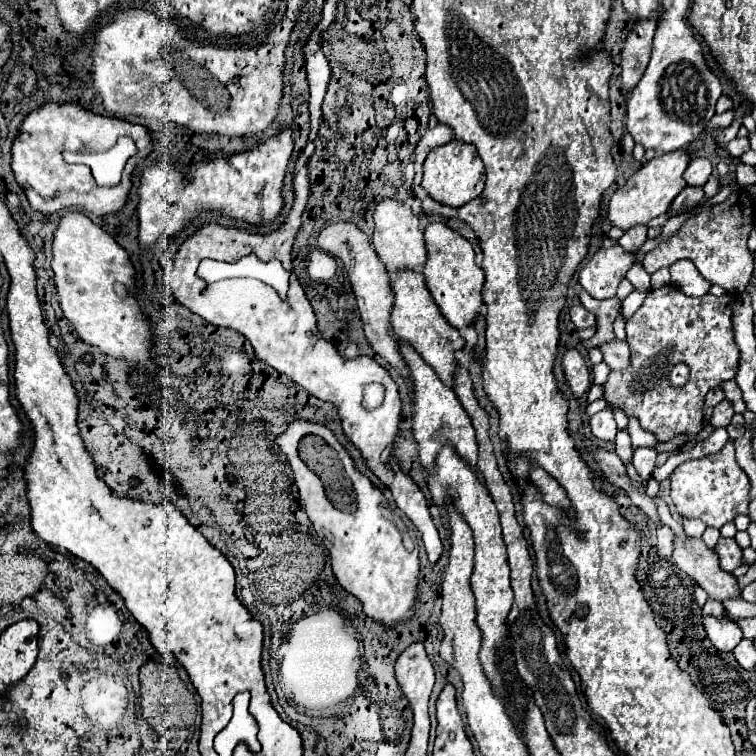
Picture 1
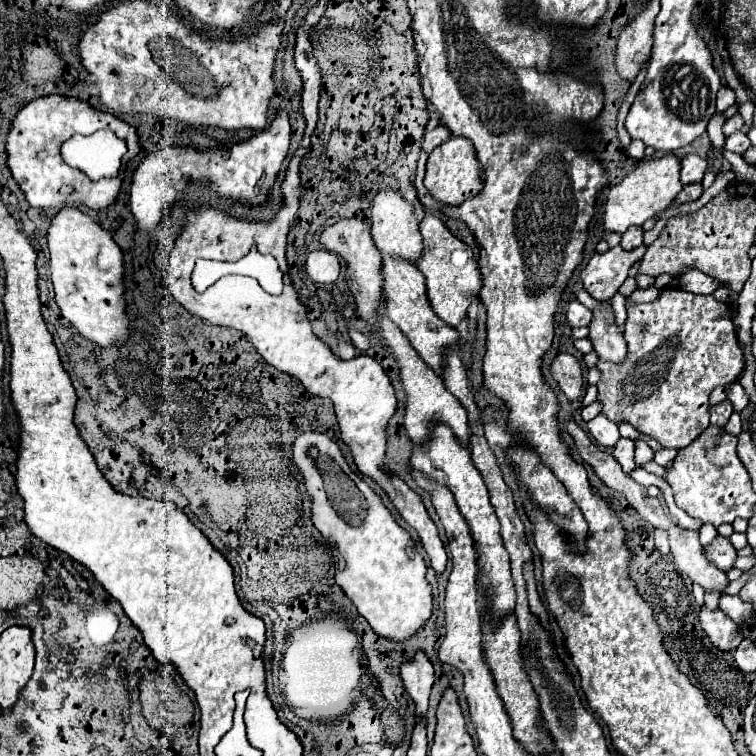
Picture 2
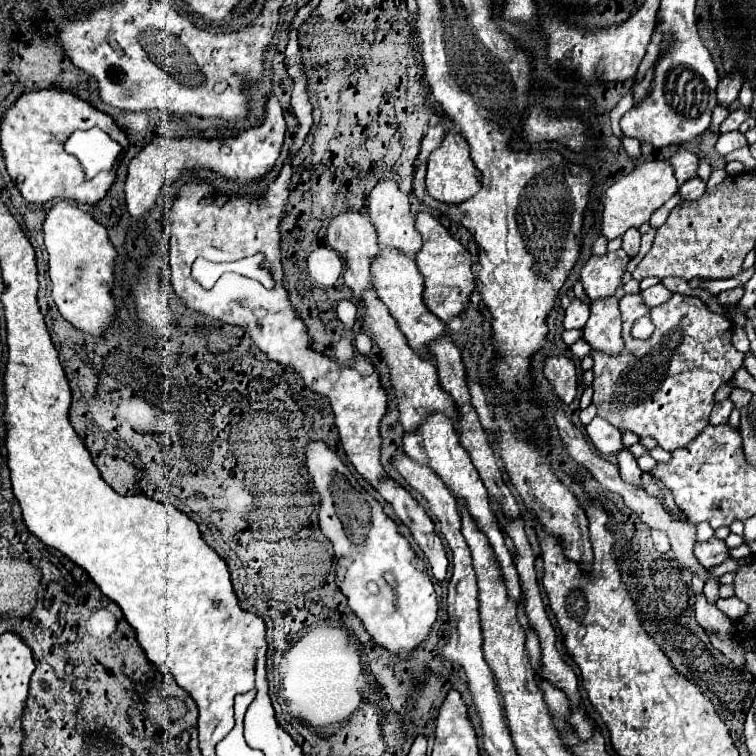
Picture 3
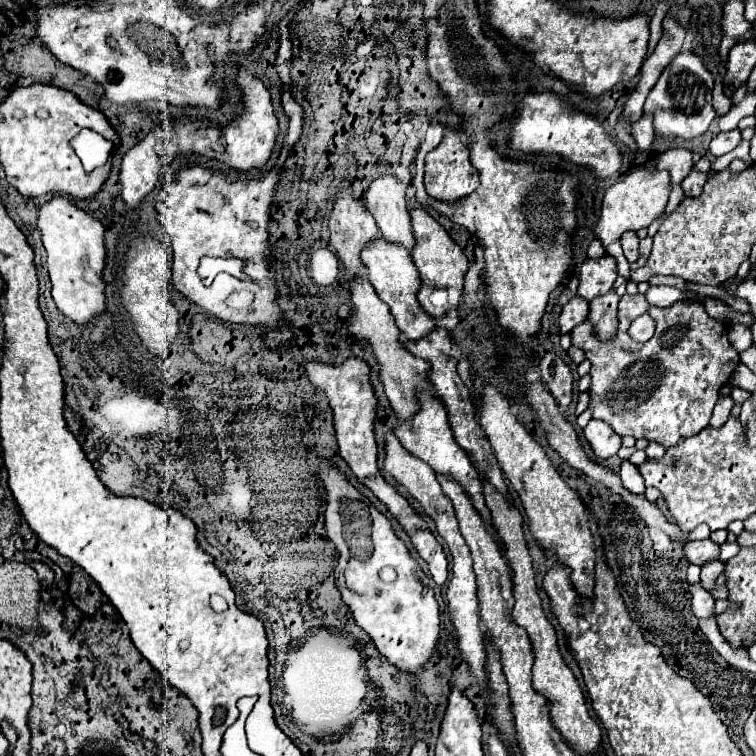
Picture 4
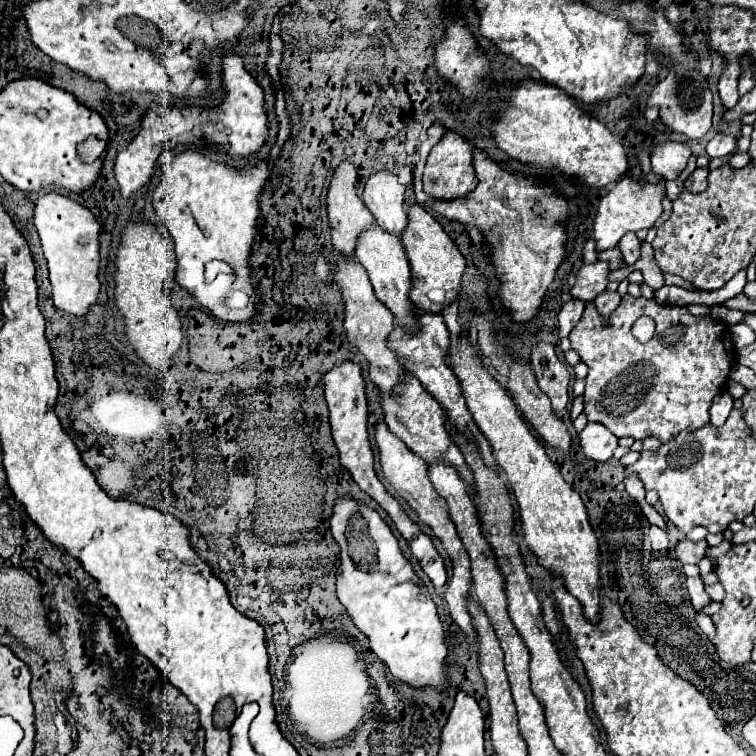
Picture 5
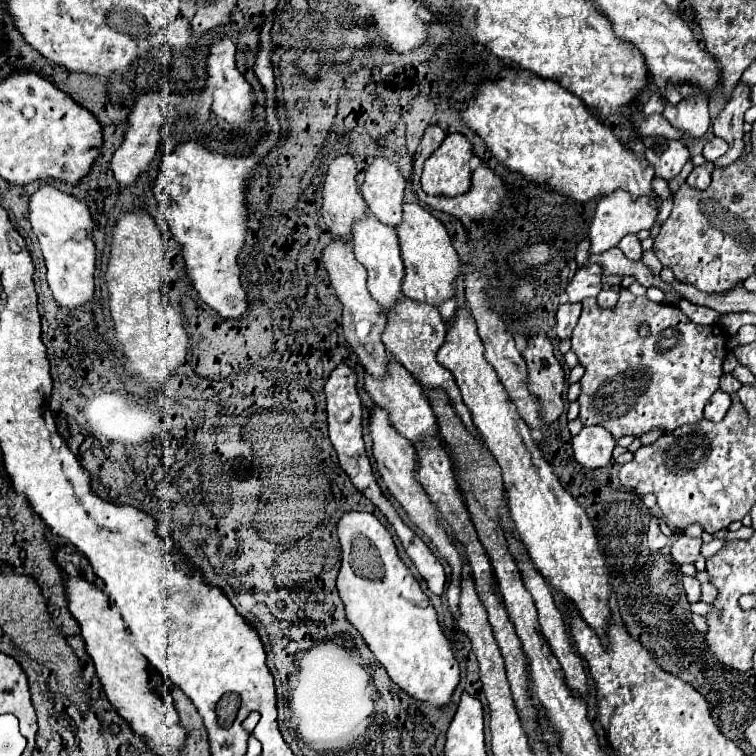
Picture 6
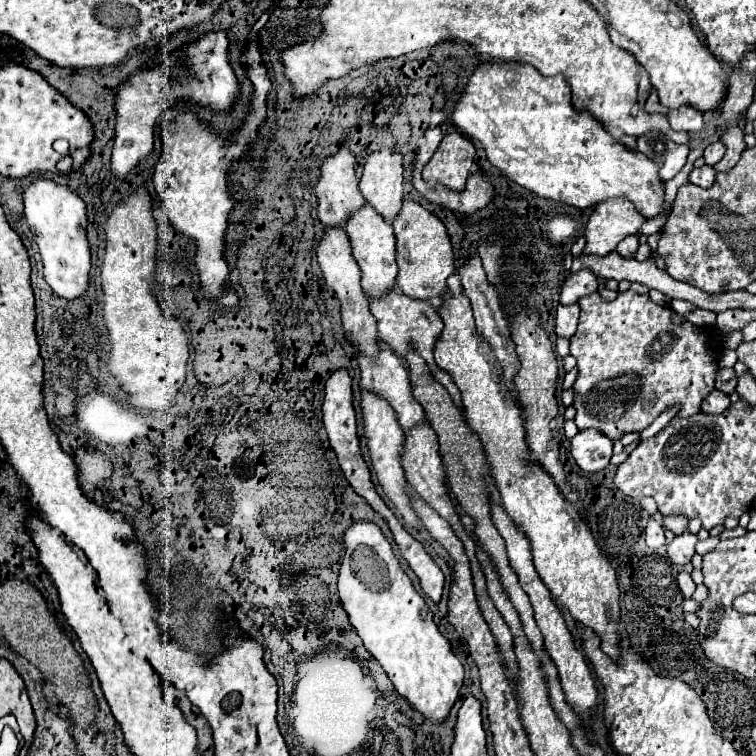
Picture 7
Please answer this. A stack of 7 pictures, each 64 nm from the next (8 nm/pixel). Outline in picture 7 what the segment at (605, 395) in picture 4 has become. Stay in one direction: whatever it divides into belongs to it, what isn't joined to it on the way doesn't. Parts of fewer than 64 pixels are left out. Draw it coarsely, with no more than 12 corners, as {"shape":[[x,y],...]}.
{"shape":[[648,294],[584,296],[576,426],[700,414],[720,342]]}

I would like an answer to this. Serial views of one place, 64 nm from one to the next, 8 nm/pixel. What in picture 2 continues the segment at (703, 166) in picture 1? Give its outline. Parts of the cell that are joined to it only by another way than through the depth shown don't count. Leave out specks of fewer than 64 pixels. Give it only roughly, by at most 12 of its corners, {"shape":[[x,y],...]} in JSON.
{"shape":[[696,154],[682,158],[682,184],[702,182],[708,162]]}

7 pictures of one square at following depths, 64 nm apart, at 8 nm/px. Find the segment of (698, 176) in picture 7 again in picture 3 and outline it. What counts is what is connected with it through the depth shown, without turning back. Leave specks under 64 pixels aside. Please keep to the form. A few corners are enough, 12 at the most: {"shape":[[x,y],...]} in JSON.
{"shape":[[698,176],[678,190],[682,200],[698,200],[706,184]]}

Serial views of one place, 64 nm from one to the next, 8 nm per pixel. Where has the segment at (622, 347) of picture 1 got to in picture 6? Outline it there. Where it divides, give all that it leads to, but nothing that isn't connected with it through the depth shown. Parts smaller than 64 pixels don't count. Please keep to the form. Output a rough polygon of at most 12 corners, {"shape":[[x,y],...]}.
{"shape":[[602,290],[598,294],[600,308],[612,308],[618,302],[616,290]]}

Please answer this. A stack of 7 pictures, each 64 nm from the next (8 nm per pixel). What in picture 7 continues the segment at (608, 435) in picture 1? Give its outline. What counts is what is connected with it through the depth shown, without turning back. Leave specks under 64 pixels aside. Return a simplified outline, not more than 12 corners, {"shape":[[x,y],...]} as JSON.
{"shape":[[596,428],[570,440],[582,470],[598,472],[610,464],[612,440]]}

